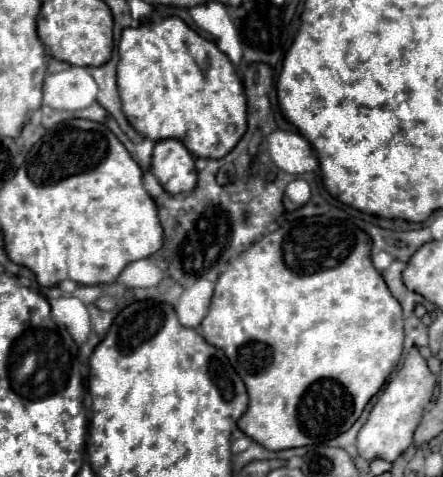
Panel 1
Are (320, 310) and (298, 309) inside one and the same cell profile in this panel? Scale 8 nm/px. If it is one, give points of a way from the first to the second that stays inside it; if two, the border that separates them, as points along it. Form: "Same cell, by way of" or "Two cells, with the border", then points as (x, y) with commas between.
Same cell, by way of (310, 309)

